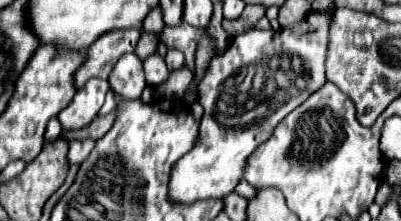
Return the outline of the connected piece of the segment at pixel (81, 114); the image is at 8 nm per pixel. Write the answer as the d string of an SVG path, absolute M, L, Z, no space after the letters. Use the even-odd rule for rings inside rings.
M98 77L90 79L82 89L76 91L70 105L60 111L58 119L62 123L62 129L74 131L74 129L86 127L98 115L100 107L104 105L104 97L108 91L110 91L108 81L98 79Z

